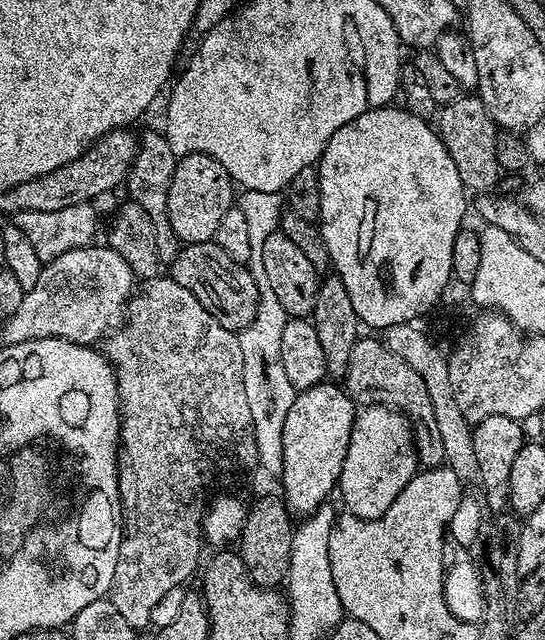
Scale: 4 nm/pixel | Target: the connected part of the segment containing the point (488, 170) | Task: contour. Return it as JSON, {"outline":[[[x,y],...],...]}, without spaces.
{"outline":[[[458,96],[452,102],[444,103],[436,115],[435,129],[443,140],[443,148],[447,148],[451,160],[455,160],[455,169],[459,172],[459,180],[463,180],[466,191],[473,193],[474,190],[474,195],[477,196],[496,191],[497,177],[502,177],[503,174],[501,166],[495,160],[499,130],[481,99],[476,96]]]}

